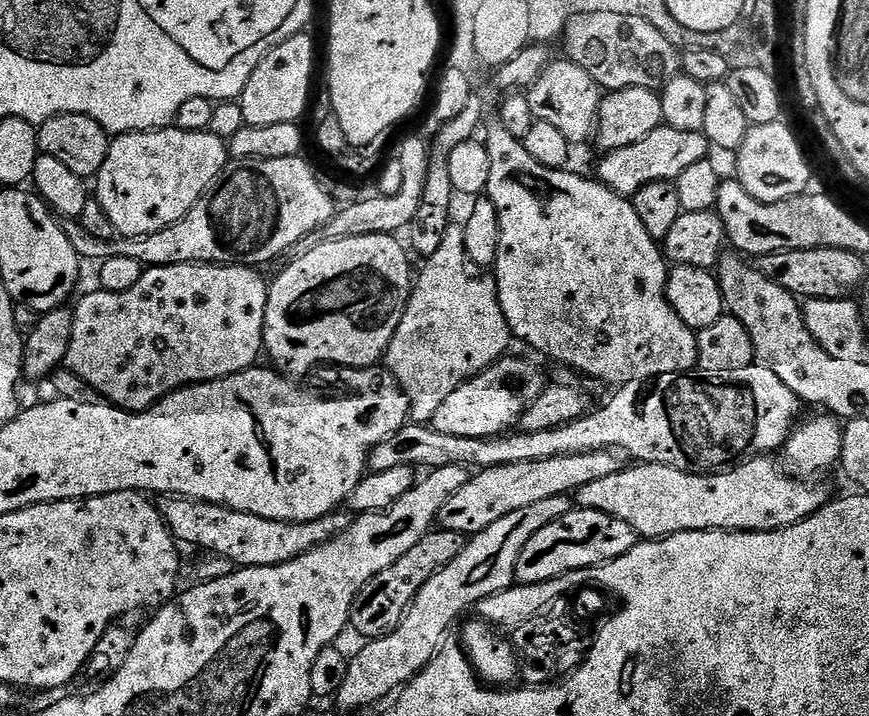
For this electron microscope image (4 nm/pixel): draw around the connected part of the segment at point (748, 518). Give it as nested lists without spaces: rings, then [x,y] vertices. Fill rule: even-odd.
[[[761,454],[722,473],[711,474],[689,473],[665,464],[642,462],[633,465],[634,468],[621,469],[608,478],[598,479],[580,488],[574,494],[574,500],[581,508],[598,509],[608,516],[626,522],[643,539],[664,539],[674,533],[694,531],[772,532],[774,529],[788,528],[795,524],[792,520],[784,520],[784,516],[772,516],[772,512],[784,512],[784,508],[776,508],[776,504],[784,500],[784,492],[776,488],[778,464],[772,459],[774,458]]]

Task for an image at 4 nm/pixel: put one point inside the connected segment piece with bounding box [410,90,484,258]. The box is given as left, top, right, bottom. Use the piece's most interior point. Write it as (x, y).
(432, 218)

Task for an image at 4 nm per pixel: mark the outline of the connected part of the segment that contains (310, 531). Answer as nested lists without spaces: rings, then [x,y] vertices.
[[[174,496],[161,500],[164,501],[159,501],[158,504],[160,517],[164,519],[177,541],[184,543],[185,540],[188,544],[208,548],[204,550],[221,556],[224,560],[229,560],[232,565],[242,568],[274,566],[290,562],[345,532],[354,519],[351,511],[337,510],[322,518],[314,518],[306,522],[271,520],[239,512],[224,504],[211,504],[205,500],[189,500],[186,496]]]

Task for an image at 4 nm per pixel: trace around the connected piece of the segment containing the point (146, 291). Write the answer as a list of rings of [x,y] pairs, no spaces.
[[[184,258],[179,262],[160,262],[145,267],[143,274],[128,288],[88,292],[77,304],[72,314],[72,337],[68,351],[71,359],[76,359],[79,371],[89,376],[96,384],[109,384],[112,388],[152,388],[163,382],[175,372],[188,372],[191,368],[212,368],[215,364],[228,364],[231,360],[240,360],[243,356],[256,356],[264,348],[264,319],[268,301],[269,281],[256,268],[247,268],[244,264],[199,264],[199,259]]]

